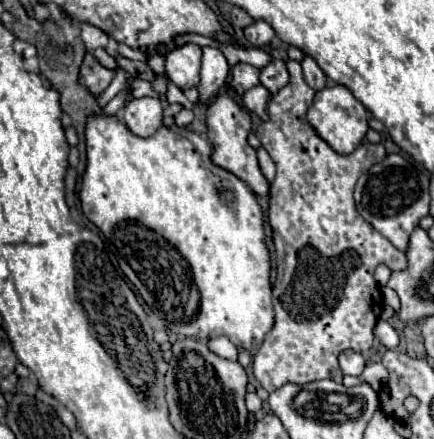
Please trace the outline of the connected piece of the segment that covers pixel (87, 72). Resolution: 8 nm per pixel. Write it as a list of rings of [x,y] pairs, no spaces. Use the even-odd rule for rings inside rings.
[[[88,53],[88,57],[84,57],[84,65],[80,67],[80,85],[84,85],[84,89],[92,95],[100,95],[110,85],[114,75],[116,69],[104,67],[92,53]]]

